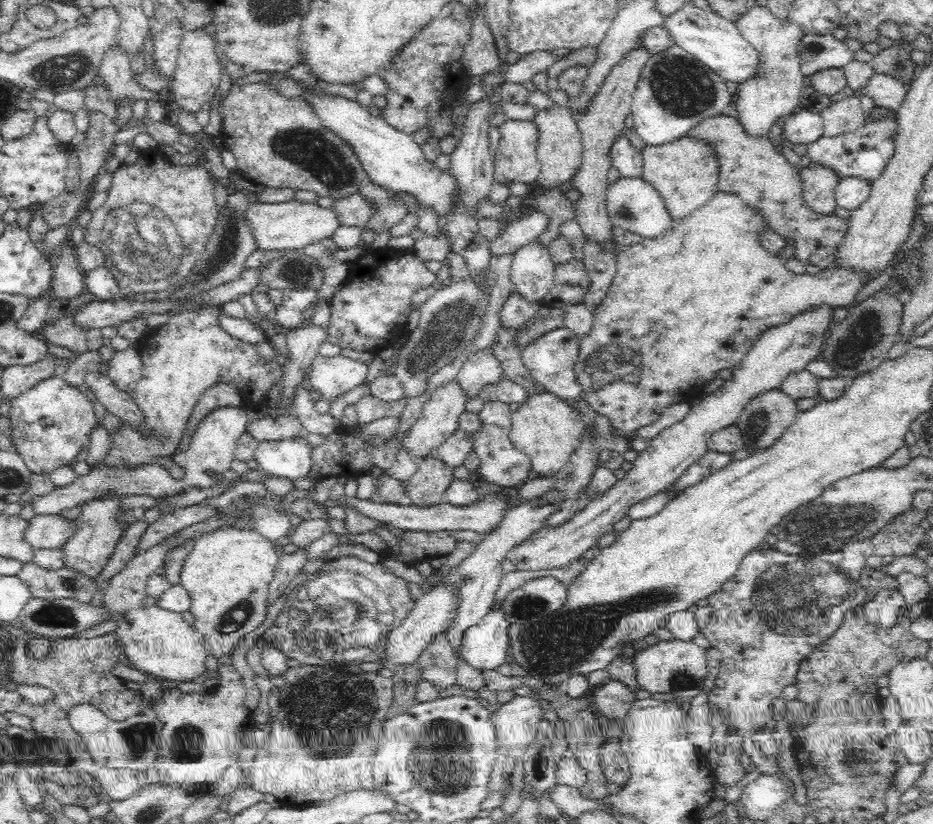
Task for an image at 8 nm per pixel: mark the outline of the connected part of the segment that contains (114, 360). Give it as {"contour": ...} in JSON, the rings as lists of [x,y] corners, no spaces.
{"contour":[[[137,346],[125,351],[116,351],[108,362],[109,377],[121,391],[136,384],[142,378],[144,363]]]}

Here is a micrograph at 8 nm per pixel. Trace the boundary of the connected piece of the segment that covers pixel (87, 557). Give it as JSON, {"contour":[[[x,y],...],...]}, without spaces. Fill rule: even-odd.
{"contour":[[[108,496],[104,500],[90,500],[81,505],[81,514],[76,518],[76,534],[62,546],[64,551],[64,565],[76,569],[86,576],[97,577],[106,564],[108,557],[113,553],[114,545],[119,539],[121,524],[115,520],[117,514],[124,509],[118,508],[116,502],[120,496]]]}

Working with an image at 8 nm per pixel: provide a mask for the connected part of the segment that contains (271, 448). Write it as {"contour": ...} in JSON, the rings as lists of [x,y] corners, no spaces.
{"contour":[[[303,428],[298,436],[260,441],[253,460],[260,471],[301,484],[313,465],[313,448],[306,439],[307,436],[308,432]]]}

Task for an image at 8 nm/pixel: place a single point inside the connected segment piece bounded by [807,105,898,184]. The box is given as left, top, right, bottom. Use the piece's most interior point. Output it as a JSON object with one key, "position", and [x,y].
{"position":[864,154]}

